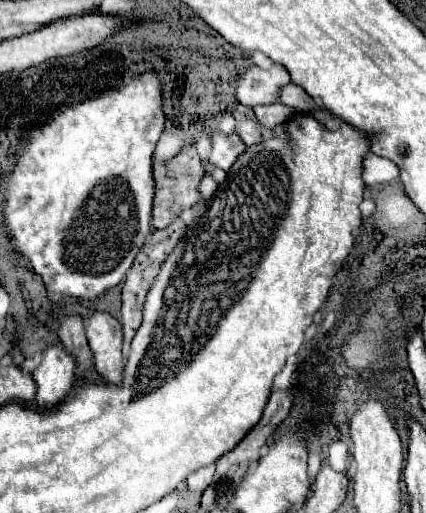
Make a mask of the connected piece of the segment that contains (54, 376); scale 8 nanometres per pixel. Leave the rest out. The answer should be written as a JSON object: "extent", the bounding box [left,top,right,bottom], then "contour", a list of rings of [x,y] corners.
{"extent":[32,346,74,408],"contour":[[[50,346],[44,352],[42,364],[32,372],[36,382],[36,404],[52,408],[66,398],[74,382],[74,358],[62,346]]]}

